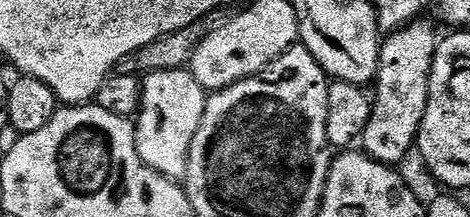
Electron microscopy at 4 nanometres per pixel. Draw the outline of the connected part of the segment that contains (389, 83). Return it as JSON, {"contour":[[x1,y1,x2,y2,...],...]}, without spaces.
{"contour":[[419,18,397,32,389,33,378,49,378,75,372,84,372,111,360,141,361,151,378,164,401,165,401,160,415,151,418,142,418,131,428,110,430,75,440,39,440,33,434,29,435,21,426,19]]}

